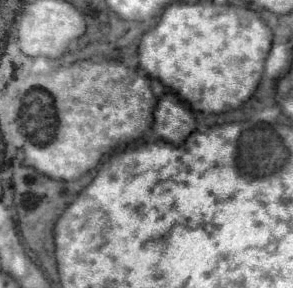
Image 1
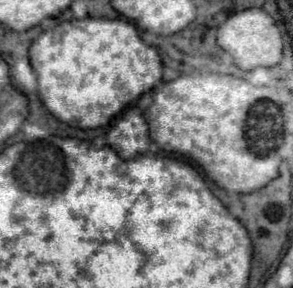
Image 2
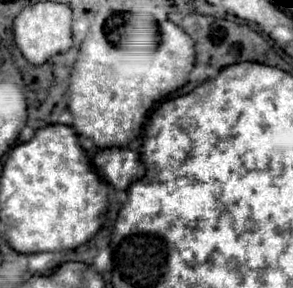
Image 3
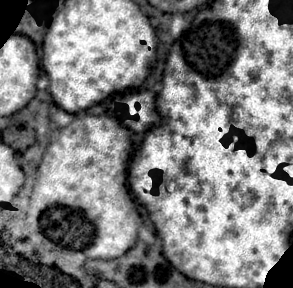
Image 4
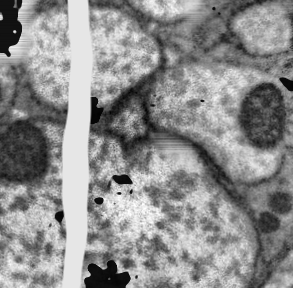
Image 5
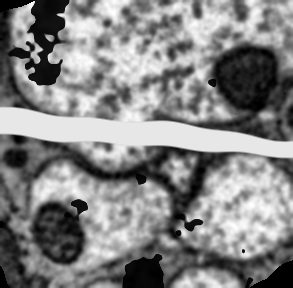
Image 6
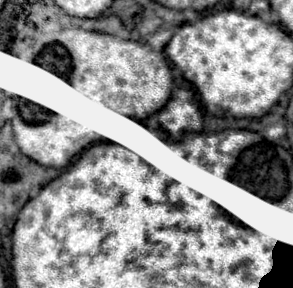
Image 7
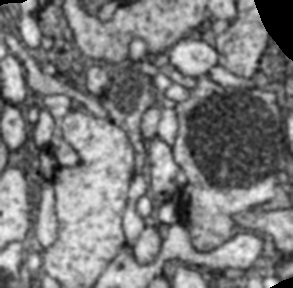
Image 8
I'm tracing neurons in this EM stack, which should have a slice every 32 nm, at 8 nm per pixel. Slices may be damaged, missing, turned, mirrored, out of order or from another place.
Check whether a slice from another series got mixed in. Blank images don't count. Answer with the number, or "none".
8

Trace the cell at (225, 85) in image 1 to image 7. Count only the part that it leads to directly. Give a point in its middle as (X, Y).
(239, 63)

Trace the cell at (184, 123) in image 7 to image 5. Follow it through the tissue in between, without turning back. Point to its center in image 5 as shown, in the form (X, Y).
(130, 121)

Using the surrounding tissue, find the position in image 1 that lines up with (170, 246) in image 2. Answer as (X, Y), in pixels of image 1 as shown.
(133, 232)

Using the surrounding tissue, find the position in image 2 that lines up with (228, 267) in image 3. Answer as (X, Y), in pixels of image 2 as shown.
(46, 256)

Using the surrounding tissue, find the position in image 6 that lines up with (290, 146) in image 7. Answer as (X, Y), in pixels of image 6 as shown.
(280, 100)

